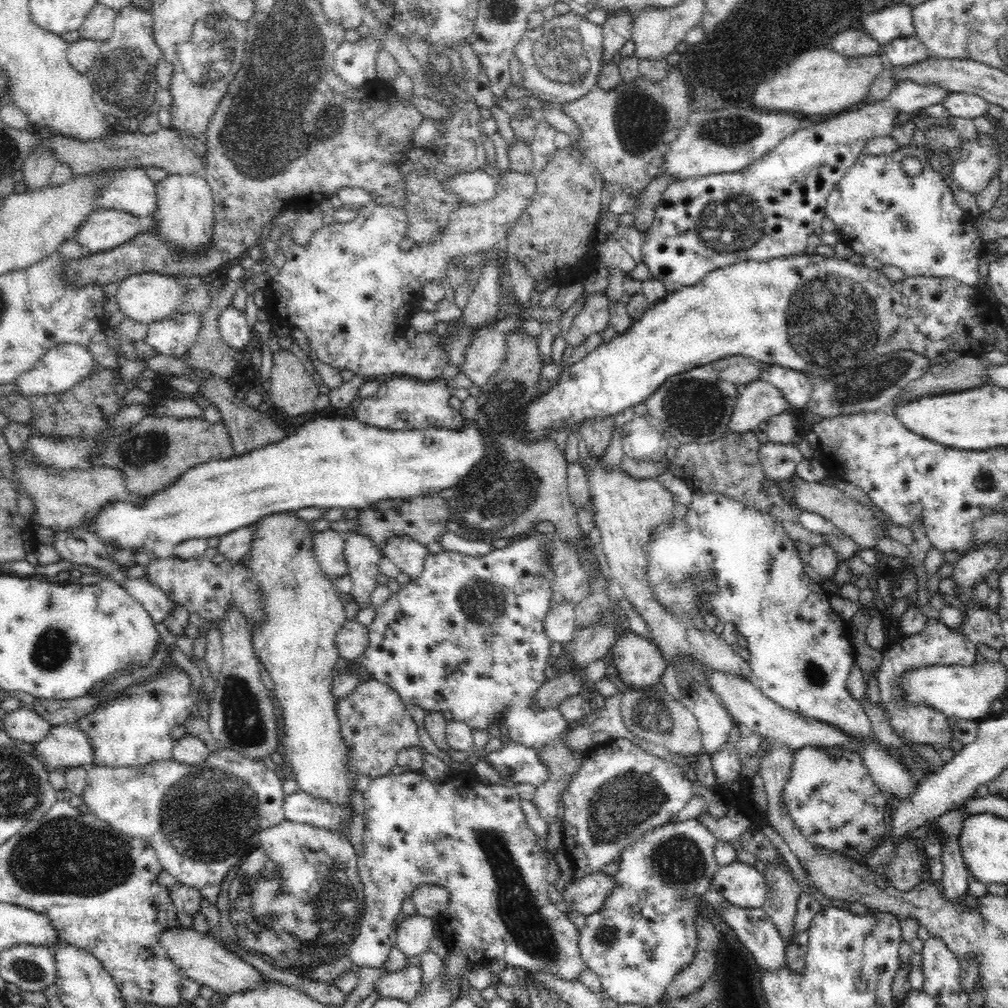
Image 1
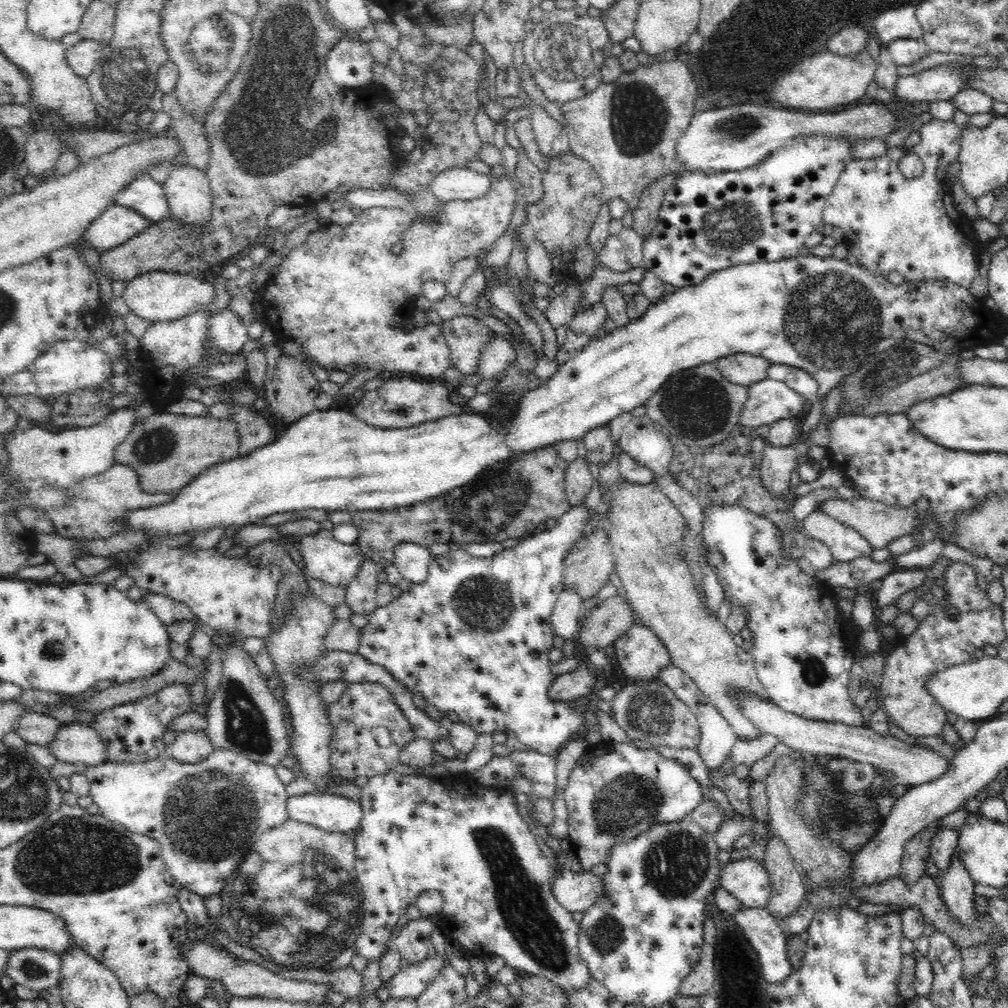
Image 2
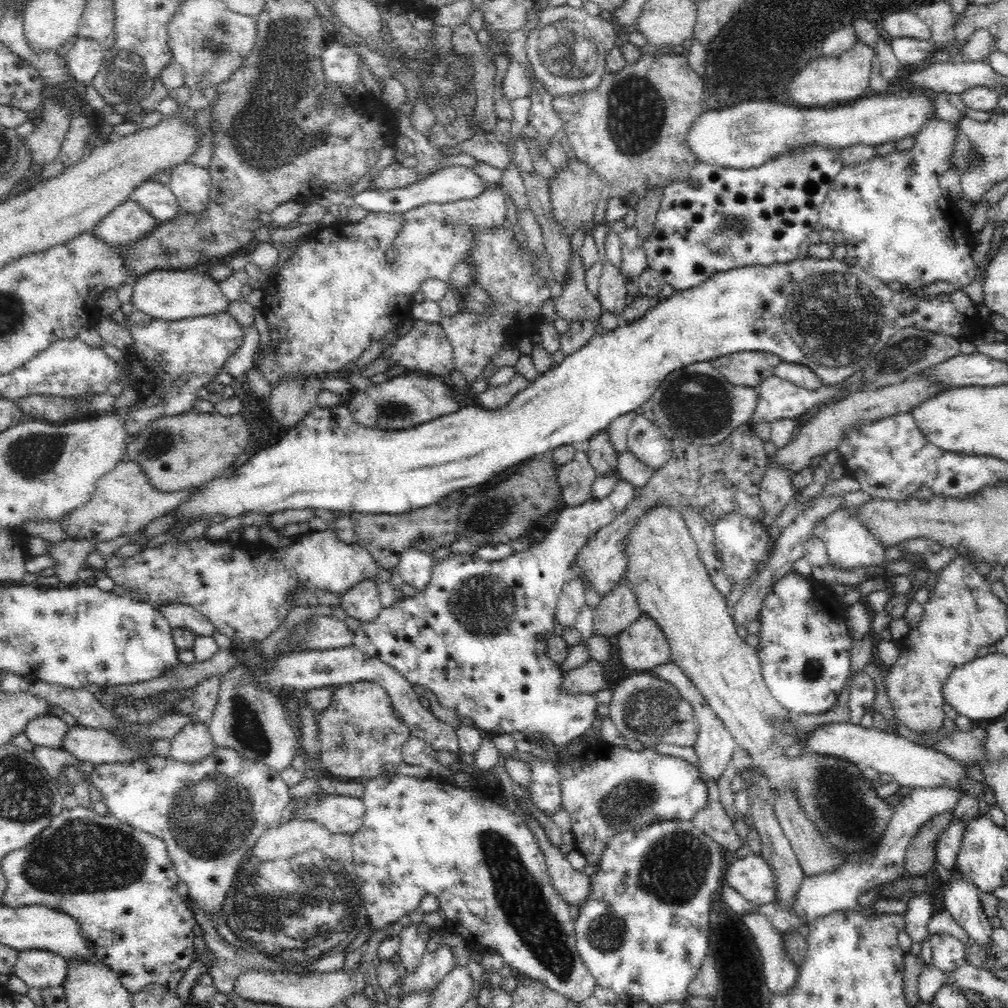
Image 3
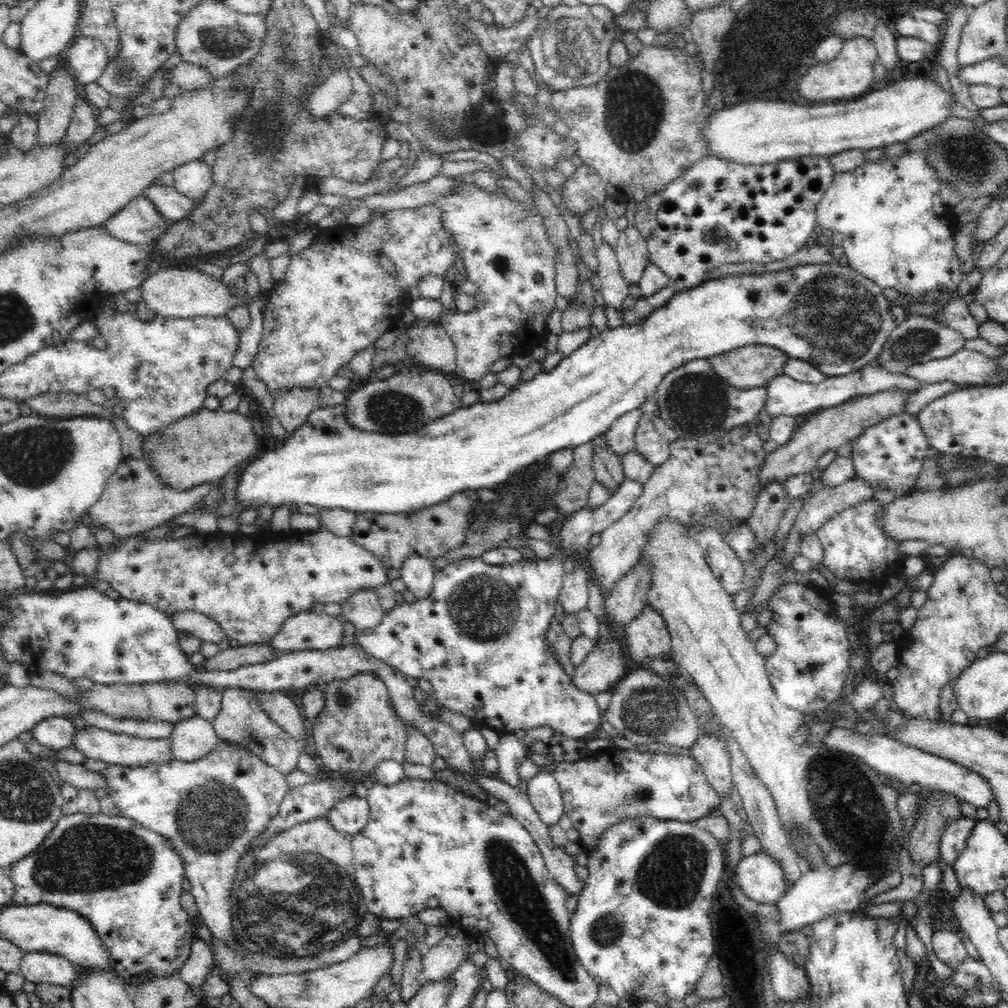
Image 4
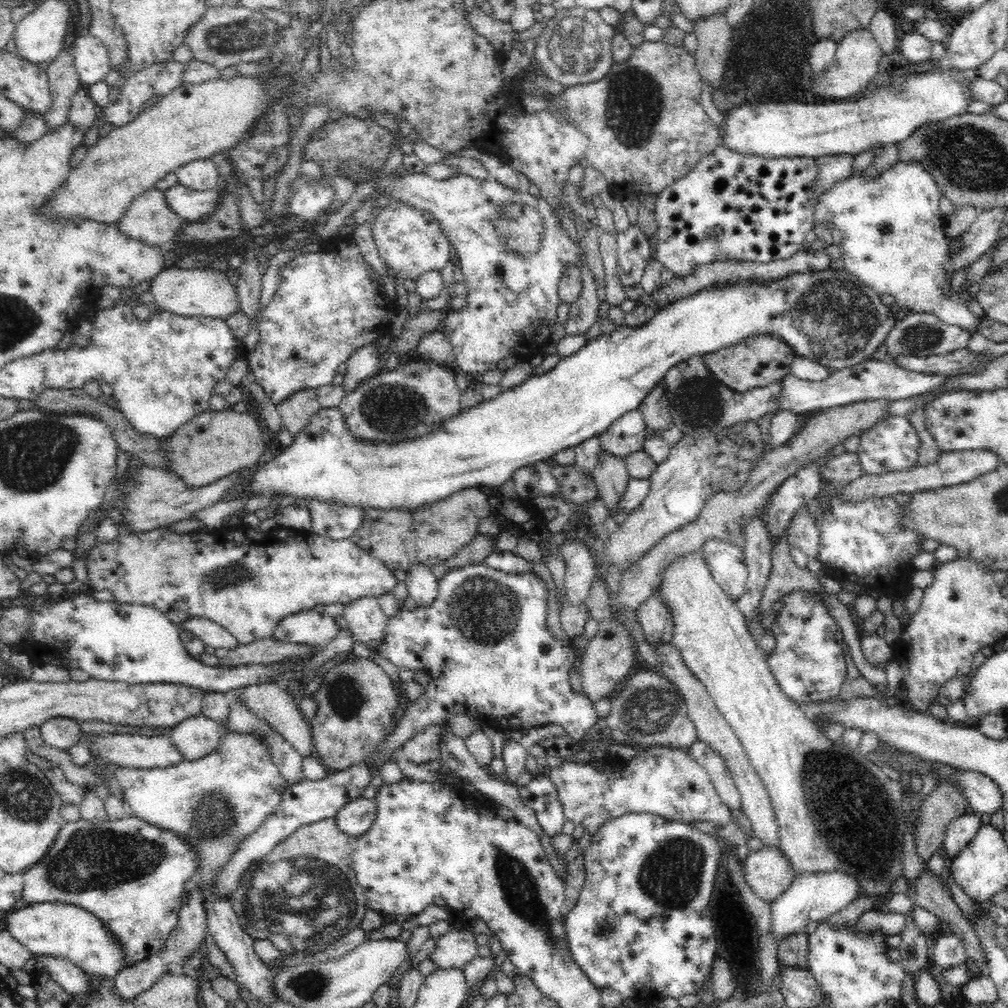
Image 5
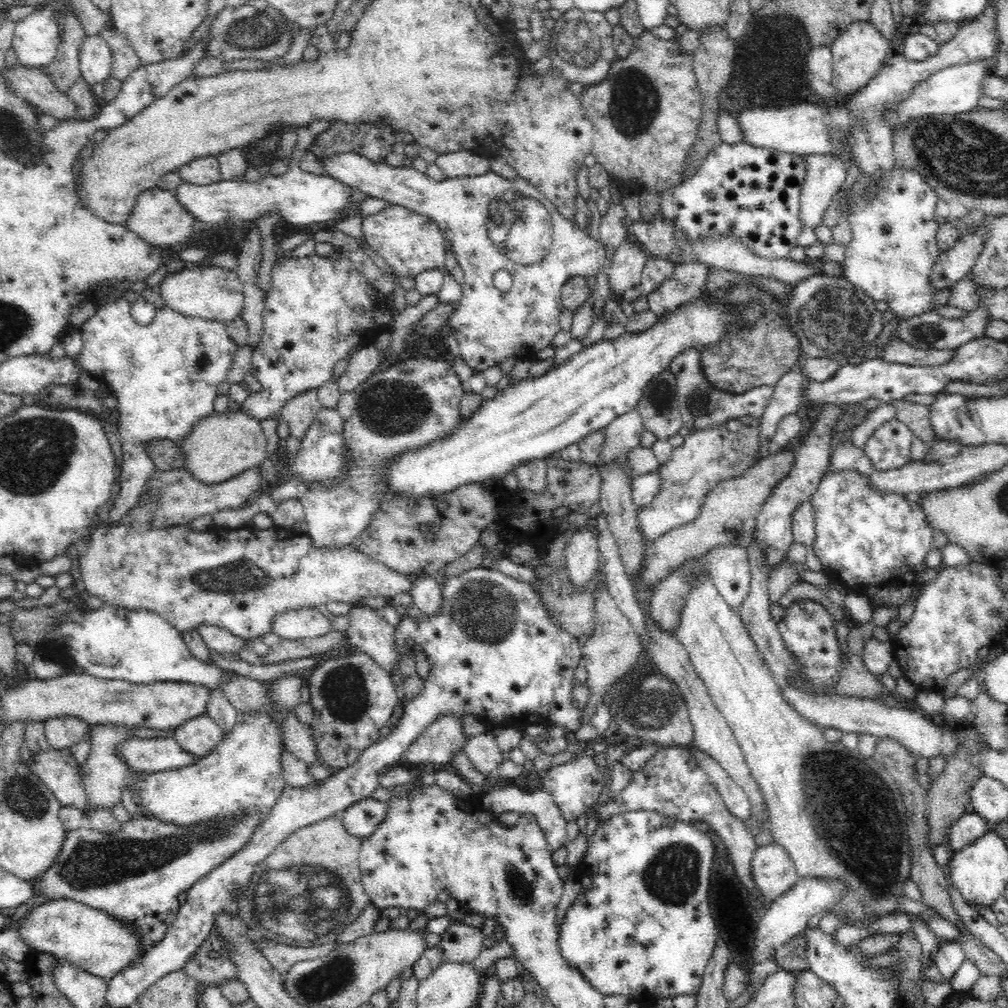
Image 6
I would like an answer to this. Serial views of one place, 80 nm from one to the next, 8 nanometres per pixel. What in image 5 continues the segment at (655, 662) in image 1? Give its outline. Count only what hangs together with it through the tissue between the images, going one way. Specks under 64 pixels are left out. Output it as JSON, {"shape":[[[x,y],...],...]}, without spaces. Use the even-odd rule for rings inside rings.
{"shape":[[[654,592],[640,608],[638,612],[638,625],[644,631],[644,639],[648,645],[656,649],[657,645],[671,643],[674,634],[674,621],[670,615],[670,609],[666,601],[662,601],[659,592]]]}

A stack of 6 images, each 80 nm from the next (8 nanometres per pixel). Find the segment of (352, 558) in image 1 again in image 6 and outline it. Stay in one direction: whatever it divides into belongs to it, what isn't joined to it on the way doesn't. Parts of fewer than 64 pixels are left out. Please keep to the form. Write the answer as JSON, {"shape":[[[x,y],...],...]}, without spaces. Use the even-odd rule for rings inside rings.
{"shape":[[[353,606],[349,616],[350,626],[346,630],[349,645],[357,646],[359,651],[365,652],[392,676],[394,669],[400,668],[401,659],[397,654],[396,641],[394,641],[395,628],[385,622],[381,610],[373,610],[370,606]]]}

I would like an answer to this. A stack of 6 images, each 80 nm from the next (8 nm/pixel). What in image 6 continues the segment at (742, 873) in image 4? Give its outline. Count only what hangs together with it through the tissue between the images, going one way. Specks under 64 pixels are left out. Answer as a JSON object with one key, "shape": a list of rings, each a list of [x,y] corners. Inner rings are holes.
{"shape":[[[776,842],[759,846],[754,851],[751,873],[758,891],[770,902],[792,890],[792,886],[800,880],[793,860]]]}

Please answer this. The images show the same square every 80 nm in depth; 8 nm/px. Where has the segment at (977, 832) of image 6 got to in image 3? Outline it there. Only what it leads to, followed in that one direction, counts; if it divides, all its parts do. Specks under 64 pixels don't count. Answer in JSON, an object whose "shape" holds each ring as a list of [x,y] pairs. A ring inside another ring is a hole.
{"shape":[[[957,818],[952,819],[935,844],[935,860],[948,870],[956,865],[966,823]]]}

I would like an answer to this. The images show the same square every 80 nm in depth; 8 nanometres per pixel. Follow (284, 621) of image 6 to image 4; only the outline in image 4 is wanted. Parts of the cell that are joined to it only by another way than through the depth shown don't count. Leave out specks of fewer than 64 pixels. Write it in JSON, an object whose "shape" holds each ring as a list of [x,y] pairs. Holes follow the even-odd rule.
{"shape":[[[305,611],[289,617],[282,629],[271,639],[280,652],[325,650],[341,647],[345,627],[341,620],[323,613]]]}

